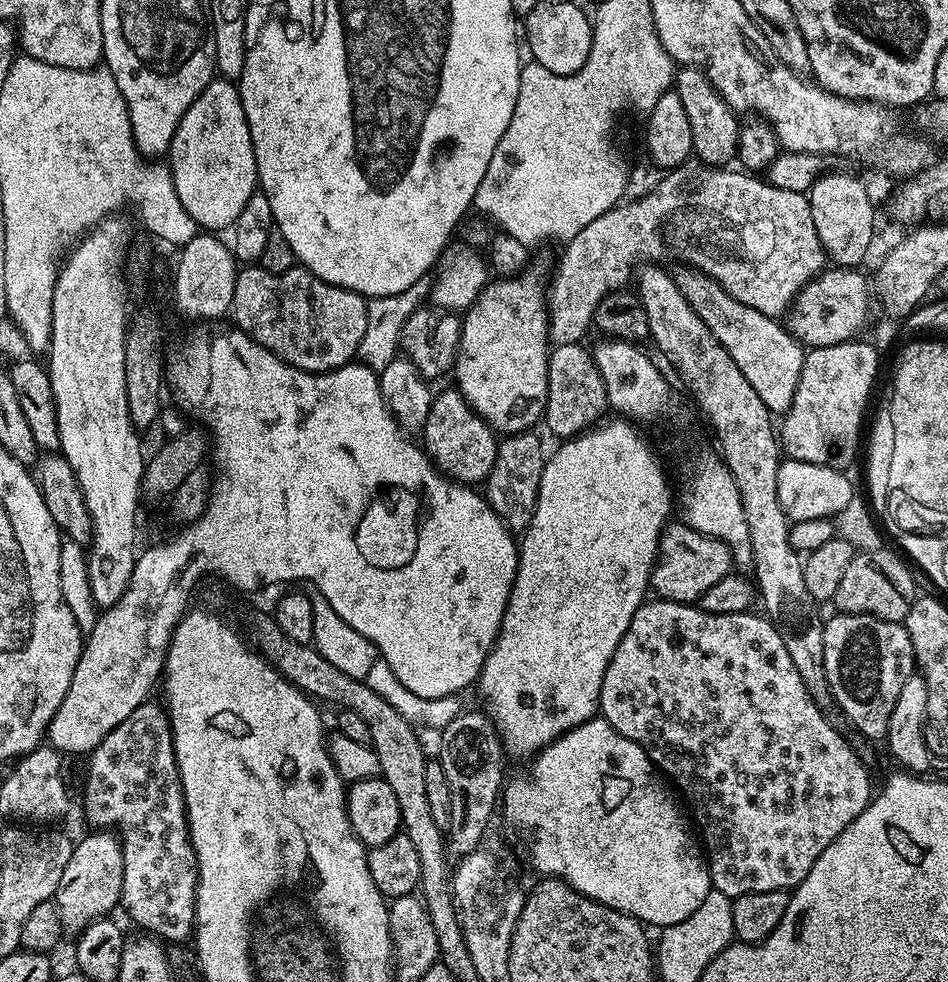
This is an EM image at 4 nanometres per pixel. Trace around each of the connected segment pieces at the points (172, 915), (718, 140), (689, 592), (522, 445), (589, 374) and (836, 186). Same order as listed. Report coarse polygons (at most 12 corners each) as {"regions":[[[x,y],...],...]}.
{"regions":[[[145,702],[87,757],[84,816],[124,845],[122,908],[196,926],[172,725]],[[697,68],[674,90],[690,122],[695,159],[728,166],[741,121]],[[672,522],[650,588],[692,604],[733,571],[727,544]],[[505,435],[482,488],[512,530],[532,521],[546,451]],[[581,343],[548,353],[543,427],[588,431],[608,411],[606,386]],[[831,172],[806,193],[833,265],[872,248],[876,208],[858,177]]]}

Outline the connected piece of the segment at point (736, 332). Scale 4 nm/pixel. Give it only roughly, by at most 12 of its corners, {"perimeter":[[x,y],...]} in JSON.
{"perimeter":[[688,265],[674,282],[768,411],[783,415],[803,345]]}

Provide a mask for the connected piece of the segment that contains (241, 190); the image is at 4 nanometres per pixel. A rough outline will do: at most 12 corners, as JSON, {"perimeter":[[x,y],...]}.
{"perimeter":[[214,78],[171,139],[197,227],[235,225],[257,191],[239,87]]}

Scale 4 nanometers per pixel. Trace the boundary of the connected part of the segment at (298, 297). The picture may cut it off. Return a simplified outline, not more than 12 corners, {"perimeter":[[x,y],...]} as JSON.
{"perimeter":[[303,266],[236,274],[235,327],[304,372],[357,359],[365,297]]}

